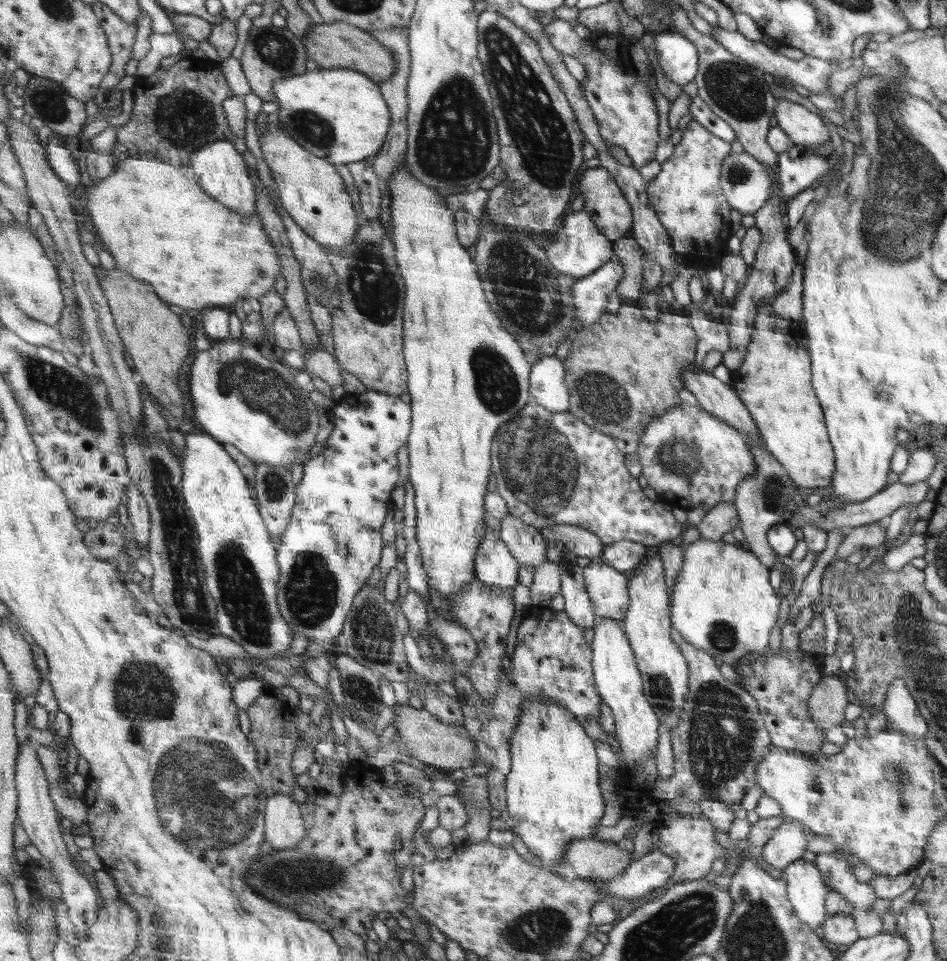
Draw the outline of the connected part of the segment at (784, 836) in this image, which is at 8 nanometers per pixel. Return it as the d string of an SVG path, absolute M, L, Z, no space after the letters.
M786 815L774 838L760 849L763 859L776 869L784 869L806 852L808 839L801 823Z

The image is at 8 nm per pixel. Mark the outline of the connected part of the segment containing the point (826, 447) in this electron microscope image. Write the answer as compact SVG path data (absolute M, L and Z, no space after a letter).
M760 304L756 314L756 330L758 328L760 332L756 332L756 342L745 353L746 358L734 375L732 387L740 400L747 405L752 419L756 420L768 452L786 469L788 476L799 489L832 486L835 454L824 424L822 403L818 400L812 384L811 348L805 343L805 336L796 332L800 324L792 324L792 319L778 318L770 304Z

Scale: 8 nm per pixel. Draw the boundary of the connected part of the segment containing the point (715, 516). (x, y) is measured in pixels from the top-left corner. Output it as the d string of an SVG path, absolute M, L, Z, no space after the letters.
M720 502L712 510L708 510L697 525L700 538L704 540L720 540L724 534L732 531L739 524L738 510L734 503Z

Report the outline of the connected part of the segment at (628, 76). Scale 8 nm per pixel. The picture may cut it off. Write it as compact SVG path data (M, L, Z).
M595 35L582 40L576 58L584 67L587 77L584 82L579 82L579 88L599 126L600 137L607 144L621 147L632 159L635 170L639 170L654 158L656 144L661 140L658 136L658 110L654 92L650 86L638 80L636 72L626 72L612 62L612 57L599 50Z

